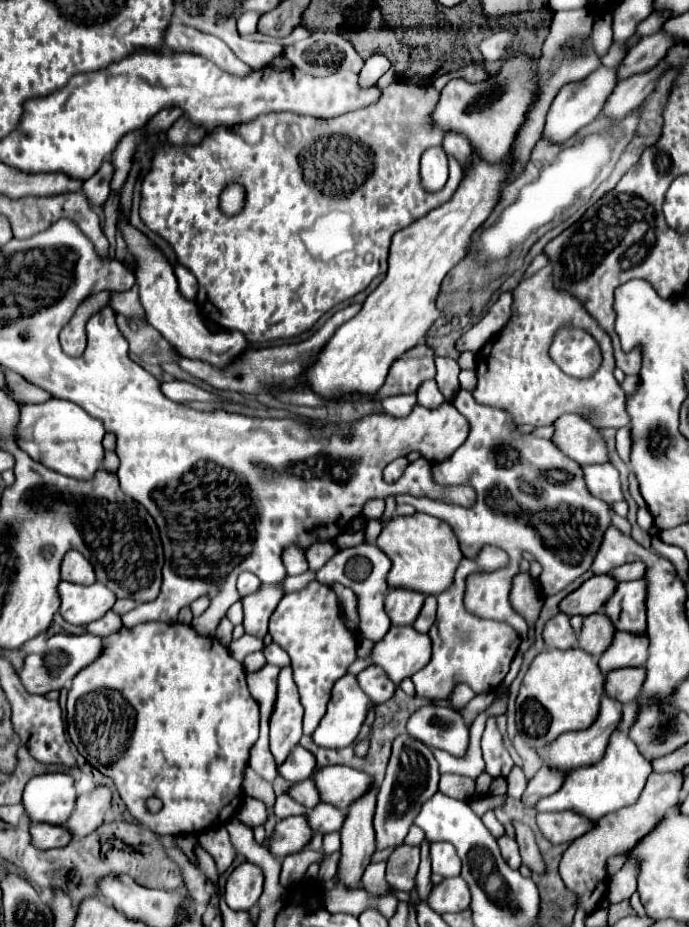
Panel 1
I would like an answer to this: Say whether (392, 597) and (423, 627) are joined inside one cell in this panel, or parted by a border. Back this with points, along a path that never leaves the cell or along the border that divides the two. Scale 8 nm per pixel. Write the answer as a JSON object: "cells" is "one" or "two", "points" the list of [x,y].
{"cells":"two","points":[[413,626],[415,619],[417,619],[419,613],[421,612],[421,609],[423,608],[426,596]]}

